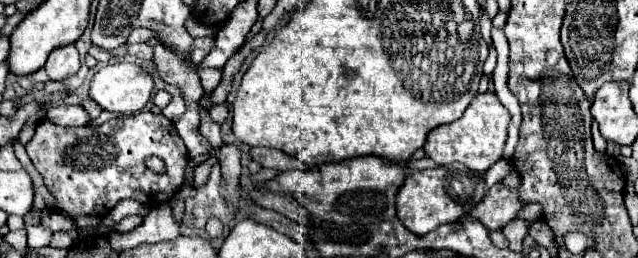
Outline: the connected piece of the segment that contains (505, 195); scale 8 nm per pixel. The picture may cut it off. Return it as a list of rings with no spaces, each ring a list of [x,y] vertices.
[[[496,184],[486,190],[484,200],[474,206],[468,216],[476,218],[486,226],[488,232],[504,228],[512,218],[516,218],[522,202],[518,200],[518,190],[508,190],[504,184]]]

